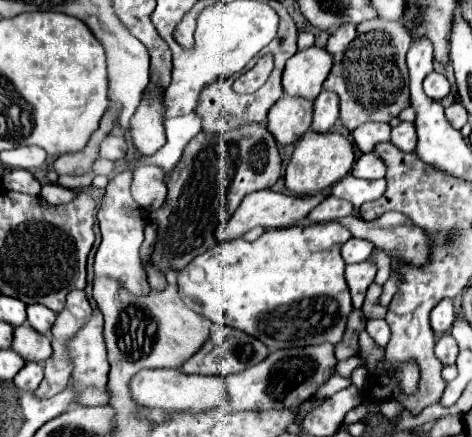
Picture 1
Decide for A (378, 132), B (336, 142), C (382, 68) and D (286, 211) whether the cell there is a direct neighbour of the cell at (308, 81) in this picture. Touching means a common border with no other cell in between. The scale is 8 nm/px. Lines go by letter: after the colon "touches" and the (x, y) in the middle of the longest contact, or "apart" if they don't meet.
A: apart
B: apart
C: touches (332, 65)
D: apart

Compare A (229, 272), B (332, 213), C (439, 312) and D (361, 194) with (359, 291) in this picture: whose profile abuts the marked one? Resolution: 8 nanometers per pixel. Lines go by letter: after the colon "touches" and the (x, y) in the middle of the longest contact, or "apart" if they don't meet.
A: touches (348, 287)
B: apart
C: apart
D: apart

